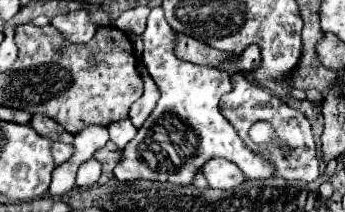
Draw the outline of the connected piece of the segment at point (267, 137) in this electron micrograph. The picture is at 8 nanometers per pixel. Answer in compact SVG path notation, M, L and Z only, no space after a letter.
M255 123L253 127L251 127L251 131L249 131L249 137L255 141L255 143L269 143L269 141L273 141L275 137L273 137L273 129L267 125L267 123Z

